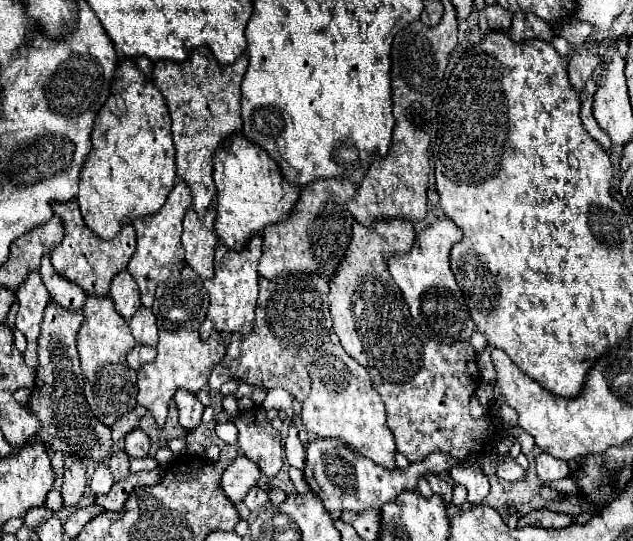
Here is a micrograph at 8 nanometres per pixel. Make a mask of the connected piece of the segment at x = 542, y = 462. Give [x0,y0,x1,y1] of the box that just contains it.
[534,453,570,481]

